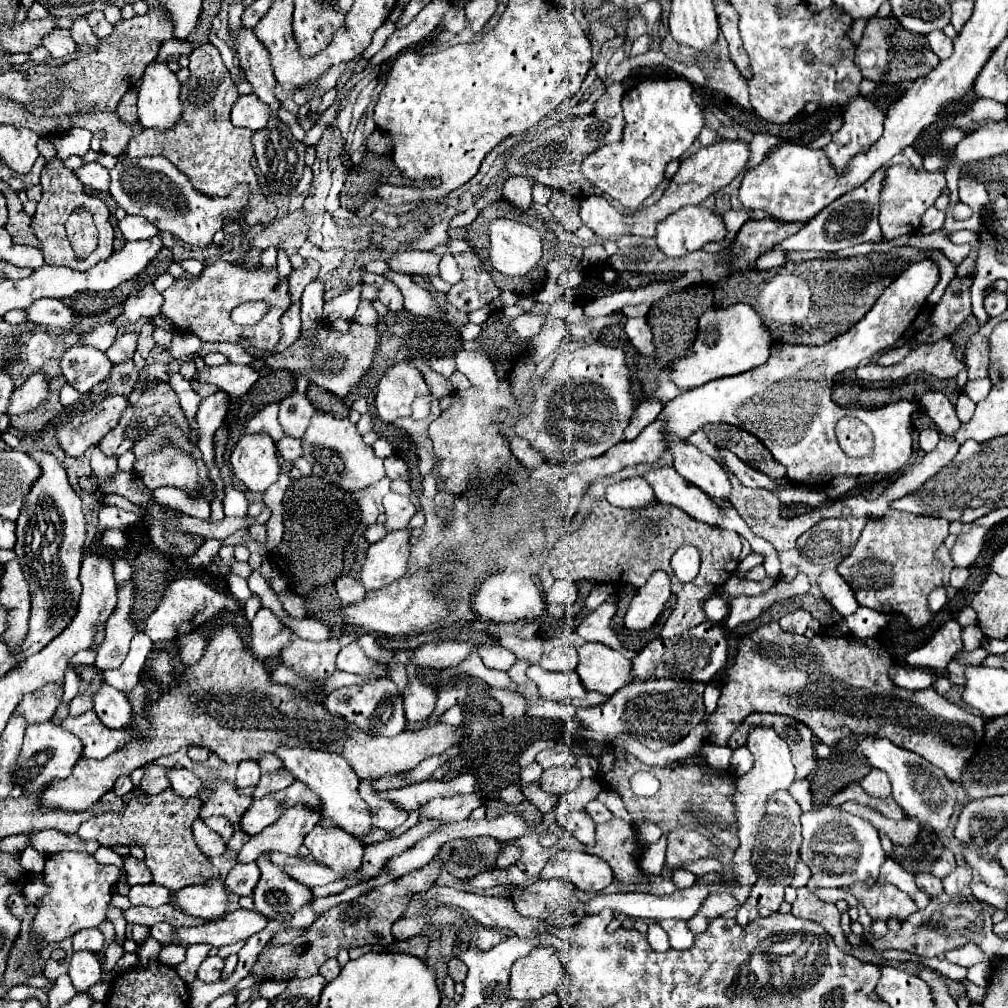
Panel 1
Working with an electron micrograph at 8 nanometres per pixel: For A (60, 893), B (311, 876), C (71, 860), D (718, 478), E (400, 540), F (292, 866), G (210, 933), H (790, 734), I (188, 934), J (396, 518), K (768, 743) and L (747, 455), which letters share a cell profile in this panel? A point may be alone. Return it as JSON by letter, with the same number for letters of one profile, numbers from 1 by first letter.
{"A":1,"B":2,"C":1,"D":3,"E":4,"F":2,"G":5,"H":6,"I":5,"J":7,"K":8,"L":9}

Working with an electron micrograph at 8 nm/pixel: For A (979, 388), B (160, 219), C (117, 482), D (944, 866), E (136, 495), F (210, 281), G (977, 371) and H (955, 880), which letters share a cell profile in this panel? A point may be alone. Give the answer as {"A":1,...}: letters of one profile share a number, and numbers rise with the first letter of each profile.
{"A":1,"B":2,"C":3,"D":4,"E":3,"F":5,"G":6,"H":7}

